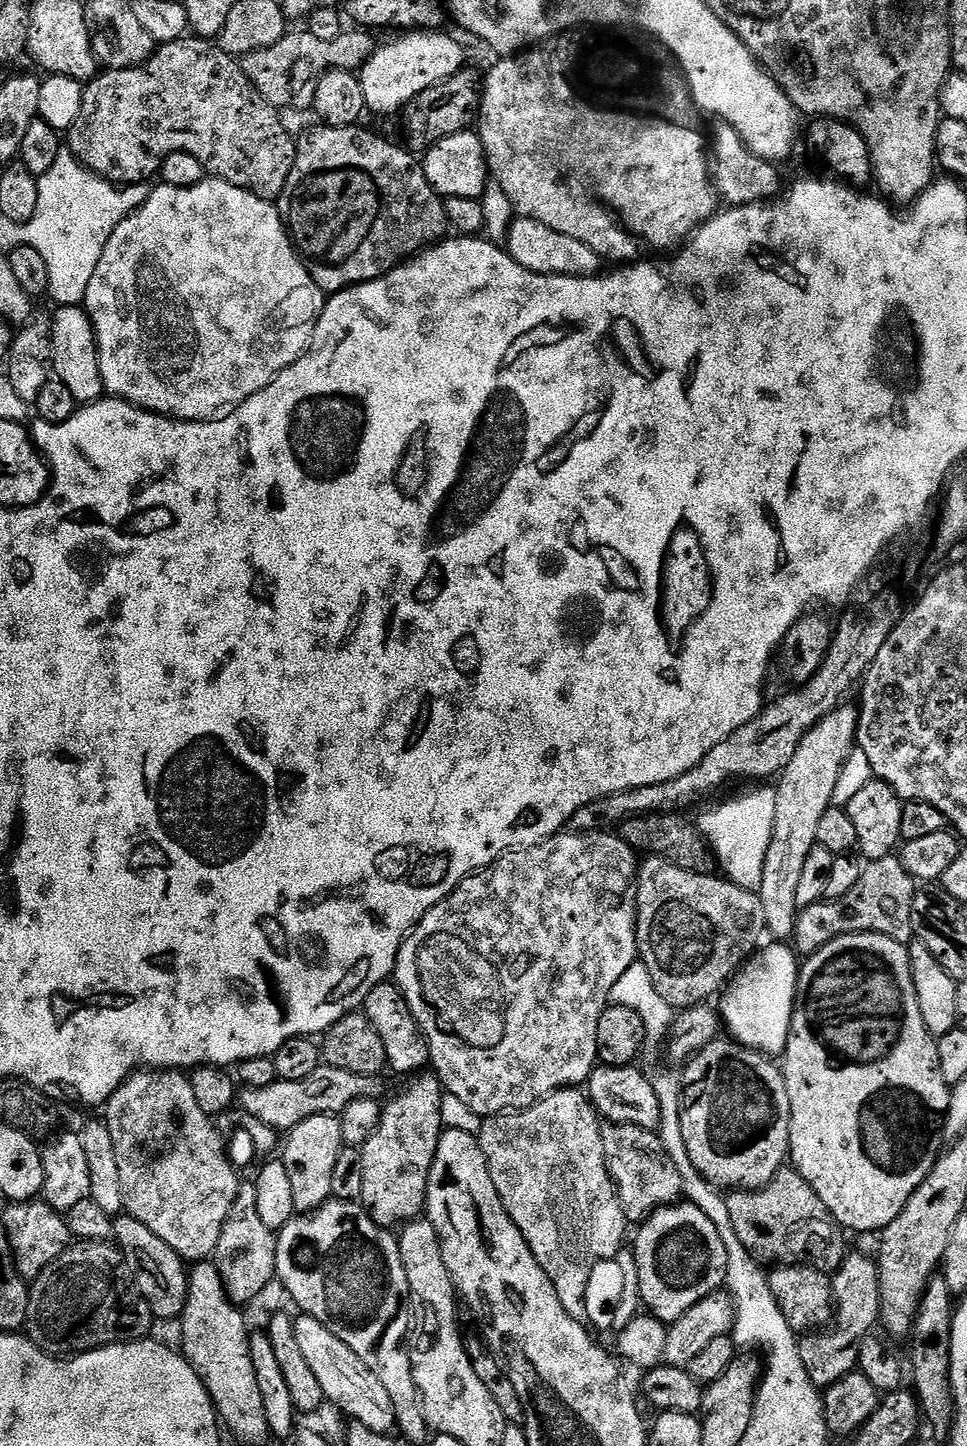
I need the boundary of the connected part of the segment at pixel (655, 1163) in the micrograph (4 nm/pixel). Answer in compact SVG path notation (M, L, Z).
M606 1124L601 1127L601 1132L607 1170L624 1207L625 1220L643 1222L656 1209L677 1203L684 1196L684 1183L682 1174L678 1174L678 1166L674 1166L672 1159L659 1147L652 1148L645 1129L633 1124Z

